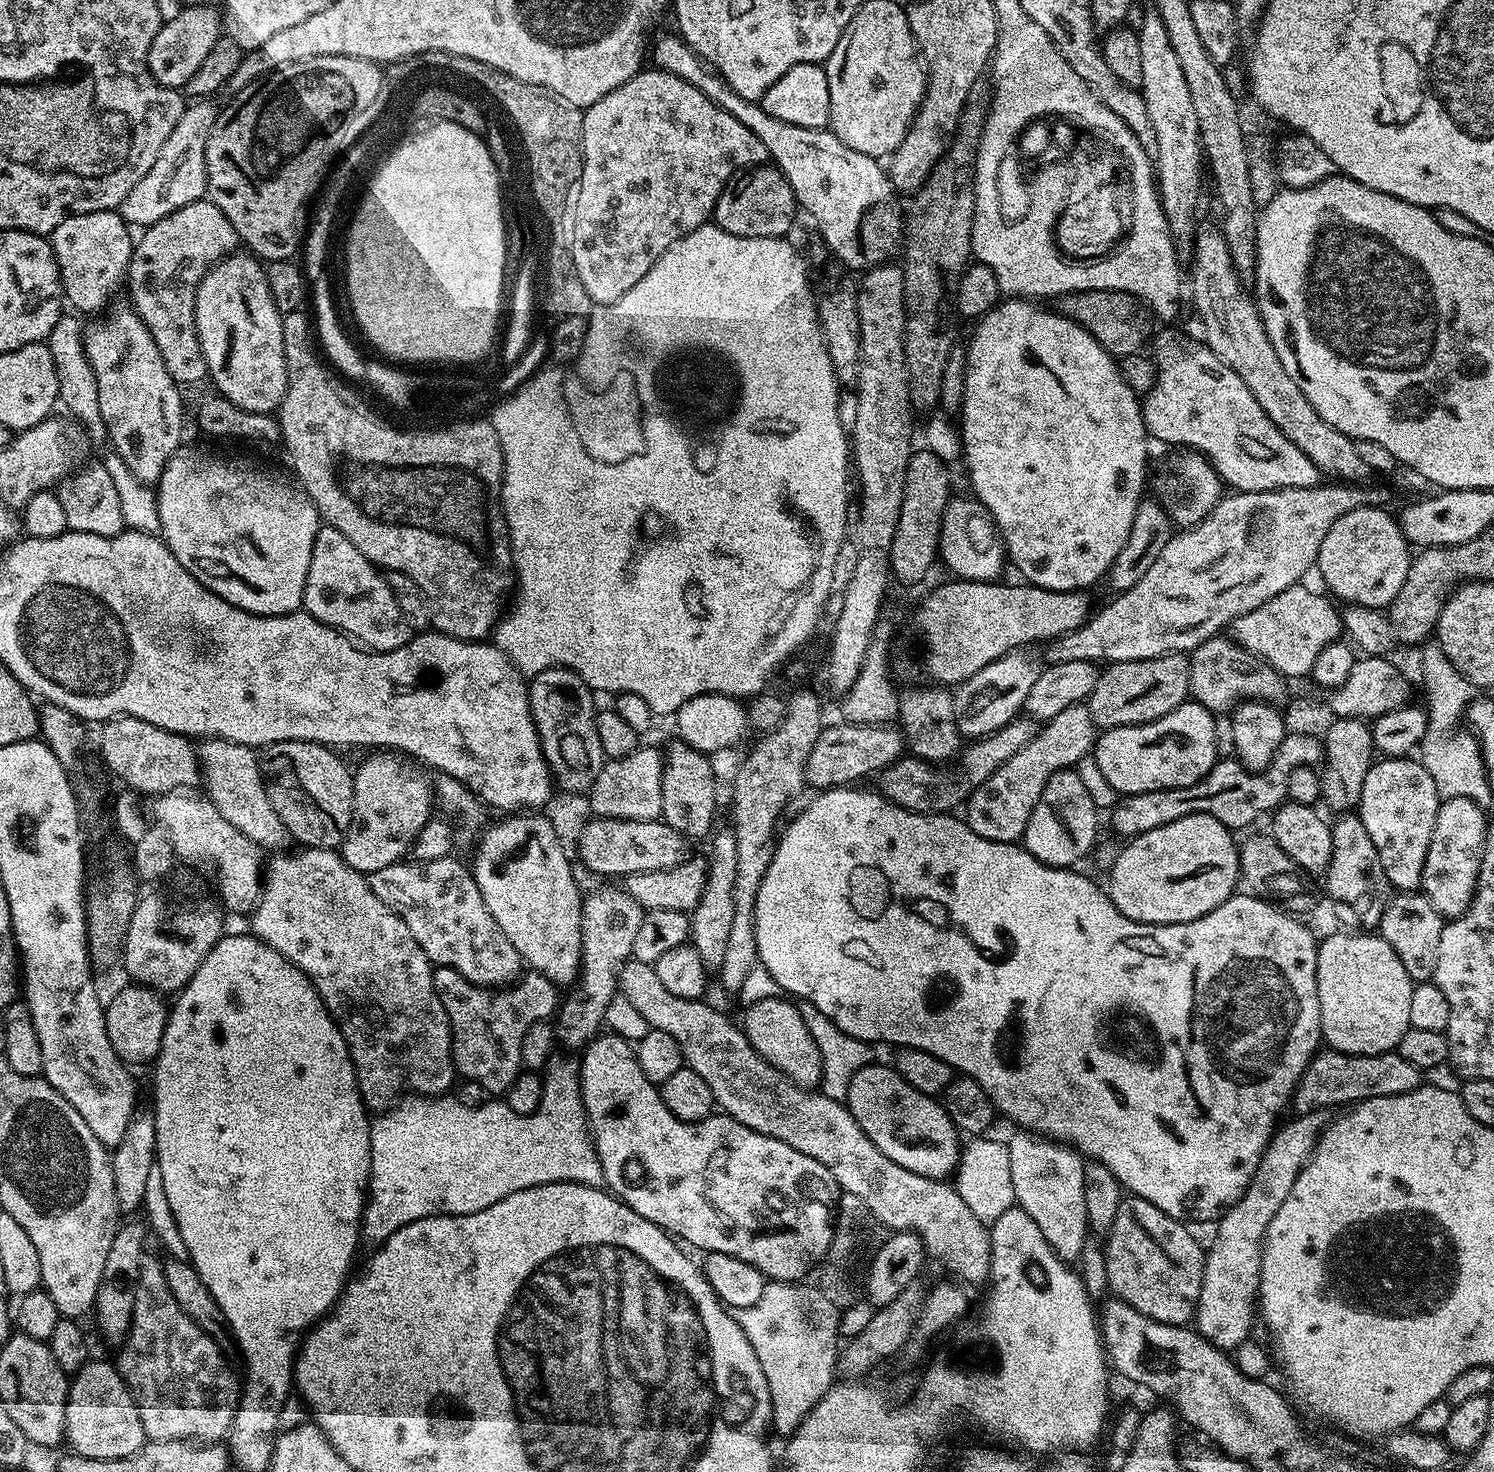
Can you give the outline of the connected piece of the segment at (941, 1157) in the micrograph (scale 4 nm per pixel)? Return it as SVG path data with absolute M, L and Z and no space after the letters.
M873 1062L858 1070L858 1074L854 1074L854 1082L850 1082L846 1103L852 1111L852 1117L856 1119L858 1126L862 1126L870 1142L874 1142L874 1146L878 1146L878 1150L882 1150L886 1158L898 1162L898 1166L931 1180L944 1180L955 1173L962 1151L962 1136L956 1123L948 1117L939 1099L914 1090L914 1086L907 1084L896 1073L895 1067L888 1065L887 1068L884 1064Z

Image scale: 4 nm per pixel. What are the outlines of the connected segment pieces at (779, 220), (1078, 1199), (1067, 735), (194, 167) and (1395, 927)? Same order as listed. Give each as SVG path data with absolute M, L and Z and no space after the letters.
M768 162L751 169L747 176L745 184L739 184L736 178L729 180L714 206L711 219L726 230L726 234L742 238L787 237L798 213L796 195L794 190L790 190L790 182L779 168Z
M1013 1131L1006 1143L1010 1150L1010 1175L1016 1204L1034 1218L1042 1238L1050 1242L1054 1254L1065 1262L1079 1261L1084 1240L1090 1235L1086 1218L1084 1189L1085 1157L1075 1148L1038 1136L1035 1132Z
M1087 703L1062 710L1062 714L1047 721L1033 740L1010 758L1010 762L998 766L982 786L972 791L966 801L968 829L978 834L978 838L986 838L990 842L1017 843L1023 837L1030 814L1034 814L1034 806L1038 806L1038 798L1042 798L1042 790L1053 772L1060 772L1063 768L1075 769L1079 761L1093 751L1097 739L1098 729Z
M196 98L185 107L182 118L178 118L174 131L170 133L170 138L166 138L166 146L162 146L158 158L154 158L154 166L150 166L146 178L142 178L142 182L138 182L138 186L134 186L134 190L130 190L130 194L126 194L126 198L120 203L118 209L120 217L128 225L136 227L137 224L137 229L143 230L149 224L166 218L166 214L174 214L174 210L182 210L182 206L190 206L190 202L205 199L208 191L206 142L218 115L217 105L214 106L211 103L213 103L211 99Z
M1419 891L1401 892L1389 899L1378 934L1390 942L1394 954L1398 954L1398 962L1406 966L1406 974L1410 974L1412 981L1428 982L1432 980L1434 965L1438 962L1438 941L1442 939L1445 923L1445 917L1440 916Z

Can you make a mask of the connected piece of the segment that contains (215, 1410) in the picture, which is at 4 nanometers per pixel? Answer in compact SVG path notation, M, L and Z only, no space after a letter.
M152 1258L142 1261L140 1279L136 1282L132 1325L119 1349L118 1371L138 1406L144 1435L148 1440L191 1440L215 1444L227 1437L236 1417L236 1408L240 1405L242 1388L238 1380L236 1384L231 1366L220 1357L220 1347L184 1313L178 1302L174 1302L174 1294L170 1294L170 1286L166 1286L161 1261Z

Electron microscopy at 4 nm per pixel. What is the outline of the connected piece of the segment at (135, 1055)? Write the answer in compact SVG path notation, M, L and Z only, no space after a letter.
M135 982L127 985L129 988L120 988L112 996L112 1001L107 1001L104 1010L104 1021L106 1022L106 1038L110 1038L110 1046L123 1060L125 1065L144 1064L155 1061L162 1034L166 1030L168 1021L169 1005L161 993L153 988L146 988Z

